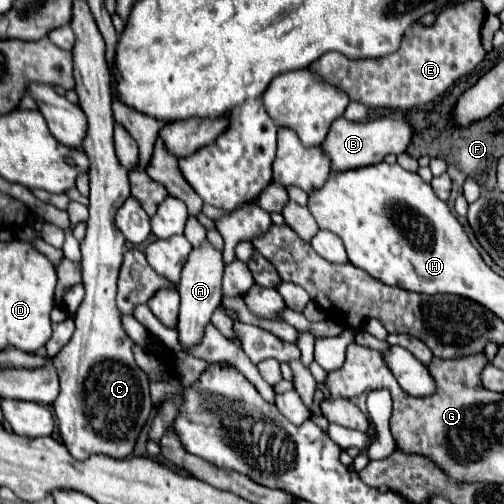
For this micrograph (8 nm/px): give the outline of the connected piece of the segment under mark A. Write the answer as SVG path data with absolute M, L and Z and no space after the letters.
M208 241L190 253L182 269L182 279L178 283L178 293L180 293L178 337L182 347L192 349L202 341L204 329L210 323L212 311L222 303L222 273L224 273L222 253L216 251Z

